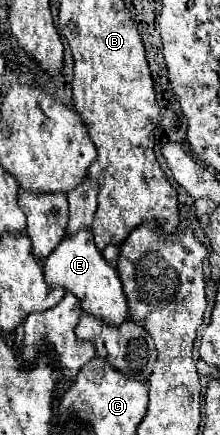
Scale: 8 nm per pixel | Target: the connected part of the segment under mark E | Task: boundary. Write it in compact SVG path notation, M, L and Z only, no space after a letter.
M81 229L77 235L67 235L55 247L55 251L45 259L43 273L45 273L45 281L51 289L61 287L67 293L73 293L81 301L83 313L99 317L107 325L119 325L129 317L119 273L115 267L111 267L103 259L99 249L95 247L91 229Z

